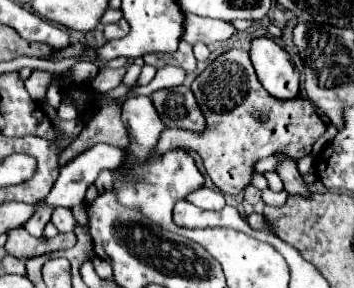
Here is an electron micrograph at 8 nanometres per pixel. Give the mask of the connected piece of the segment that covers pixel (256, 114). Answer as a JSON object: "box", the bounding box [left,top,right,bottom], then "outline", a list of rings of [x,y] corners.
{"box":[155,56,325,194],"outline":[[[217,56],[191,84],[191,90],[199,102],[199,108],[207,120],[207,128],[203,134],[195,134],[189,130],[181,128],[166,127],[159,140],[155,150],[157,152],[167,152],[171,146],[181,146],[187,150],[197,150],[203,158],[203,164],[207,168],[207,174],[215,182],[215,186],[223,194],[239,194],[243,188],[251,182],[253,168],[261,158],[267,158],[275,152],[285,152],[285,156],[297,160],[303,158],[311,152],[313,144],[325,134],[325,122],[317,114],[315,106],[309,102],[309,98],[295,98],[295,100],[279,100],[273,98],[257,80],[253,64],[249,56]]]}

